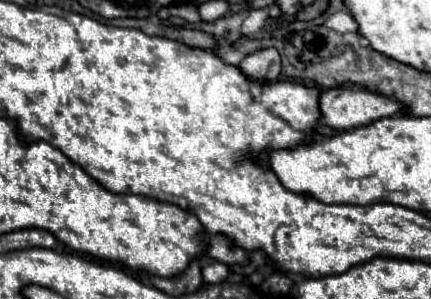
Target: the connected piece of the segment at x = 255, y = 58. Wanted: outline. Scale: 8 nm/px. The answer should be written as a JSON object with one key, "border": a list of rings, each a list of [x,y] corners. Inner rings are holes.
{"border":[[[260,50],[252,56],[246,56],[240,62],[240,72],[252,82],[276,82],[280,74],[280,54],[276,50]]]}

